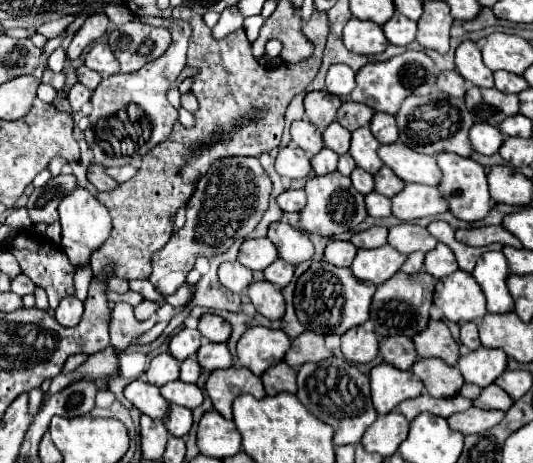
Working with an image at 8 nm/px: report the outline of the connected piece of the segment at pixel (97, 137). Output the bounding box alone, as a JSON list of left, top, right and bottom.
[85,17,191,167]

